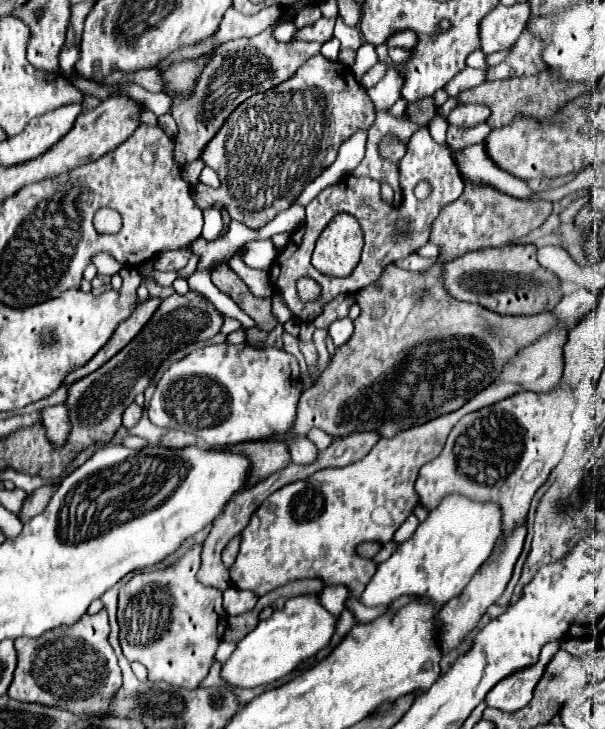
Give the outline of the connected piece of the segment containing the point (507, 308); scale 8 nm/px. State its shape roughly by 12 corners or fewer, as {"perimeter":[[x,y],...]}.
{"perimeter":[[536,246],[442,266],[454,300],[496,314],[550,312],[560,280]]}

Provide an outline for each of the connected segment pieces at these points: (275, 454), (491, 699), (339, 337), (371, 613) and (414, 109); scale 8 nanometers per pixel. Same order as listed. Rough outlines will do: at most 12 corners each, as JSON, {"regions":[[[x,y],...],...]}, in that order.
{"regions":[[[248,442],[230,450],[252,460],[250,484],[290,464],[284,442]],[[556,644],[540,652],[528,672],[488,692],[486,706],[516,712],[532,700],[532,692],[552,656]],[[350,318],[336,320],[328,326],[328,334],[338,348],[352,336]],[[348,600],[348,608],[358,622],[378,618],[384,608],[370,608],[358,600]],[[433,97],[416,100],[408,106],[406,118],[426,126],[436,106]]]}

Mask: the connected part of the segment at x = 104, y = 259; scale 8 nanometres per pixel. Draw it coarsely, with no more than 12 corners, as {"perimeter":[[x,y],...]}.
{"perimeter":[[104,252],[94,256],[98,276],[114,276],[122,268]]}

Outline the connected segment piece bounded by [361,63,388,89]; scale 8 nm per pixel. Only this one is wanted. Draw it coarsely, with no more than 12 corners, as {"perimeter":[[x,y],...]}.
{"perimeter":[[382,63],[372,66],[362,78],[362,86],[371,88],[386,74]]}

